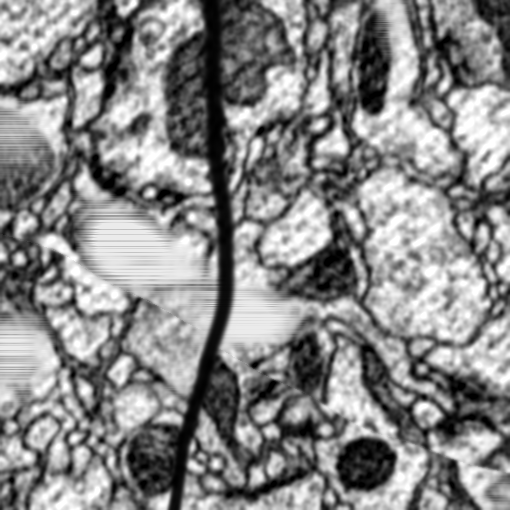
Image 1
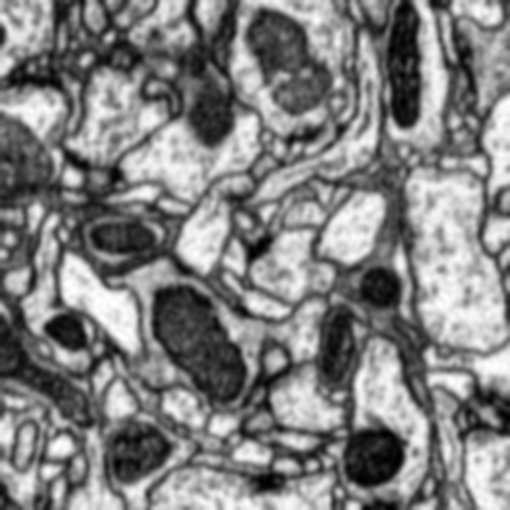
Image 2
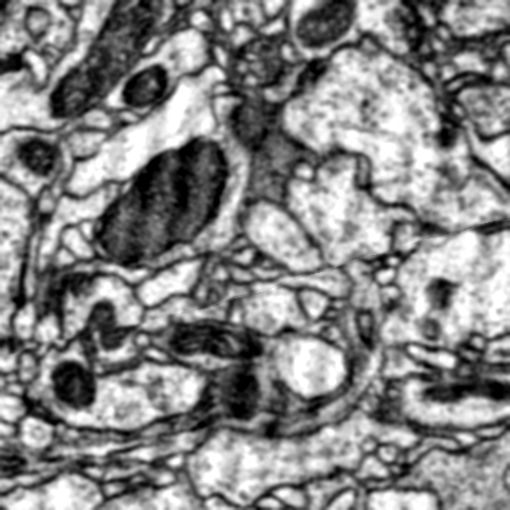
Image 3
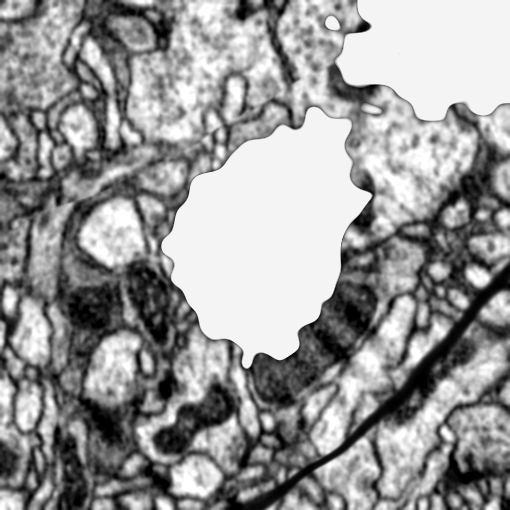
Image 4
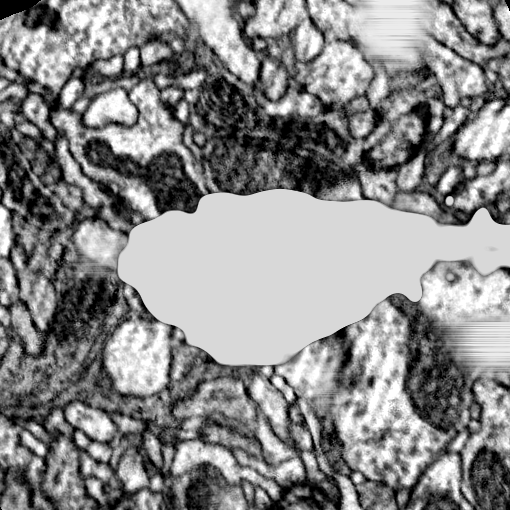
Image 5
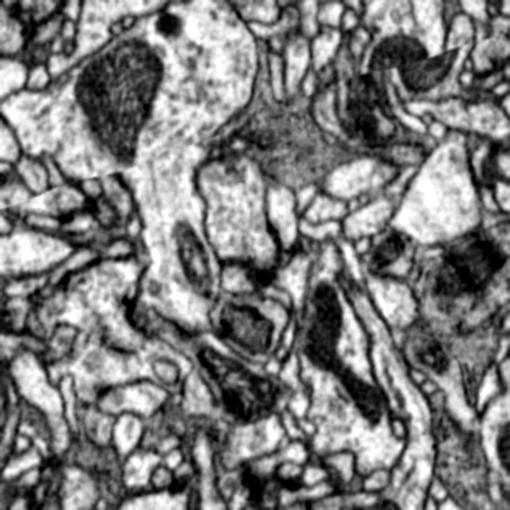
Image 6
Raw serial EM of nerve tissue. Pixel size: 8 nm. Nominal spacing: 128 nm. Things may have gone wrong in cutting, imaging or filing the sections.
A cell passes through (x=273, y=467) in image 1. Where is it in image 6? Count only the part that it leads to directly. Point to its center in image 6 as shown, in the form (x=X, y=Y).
(x=380, y=480)

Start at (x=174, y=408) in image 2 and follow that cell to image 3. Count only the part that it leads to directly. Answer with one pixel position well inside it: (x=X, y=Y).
(x=69, y=212)

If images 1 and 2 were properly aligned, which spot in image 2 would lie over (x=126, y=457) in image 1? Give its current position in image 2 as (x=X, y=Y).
(x=103, y=451)

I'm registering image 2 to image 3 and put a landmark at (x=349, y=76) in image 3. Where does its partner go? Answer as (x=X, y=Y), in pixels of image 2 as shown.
(x=78, y=137)

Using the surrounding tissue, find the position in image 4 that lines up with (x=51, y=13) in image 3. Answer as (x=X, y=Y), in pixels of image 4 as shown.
(x=485, y=427)

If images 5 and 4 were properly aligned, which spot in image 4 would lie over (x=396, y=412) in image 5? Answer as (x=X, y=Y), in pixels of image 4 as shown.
(x=332, y=50)

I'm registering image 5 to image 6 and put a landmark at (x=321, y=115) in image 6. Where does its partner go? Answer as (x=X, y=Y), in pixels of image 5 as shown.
(x=269, y=397)

